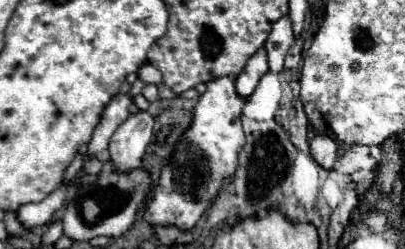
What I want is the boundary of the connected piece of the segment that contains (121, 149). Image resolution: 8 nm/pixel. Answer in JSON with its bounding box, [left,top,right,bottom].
[109,111,155,171]

